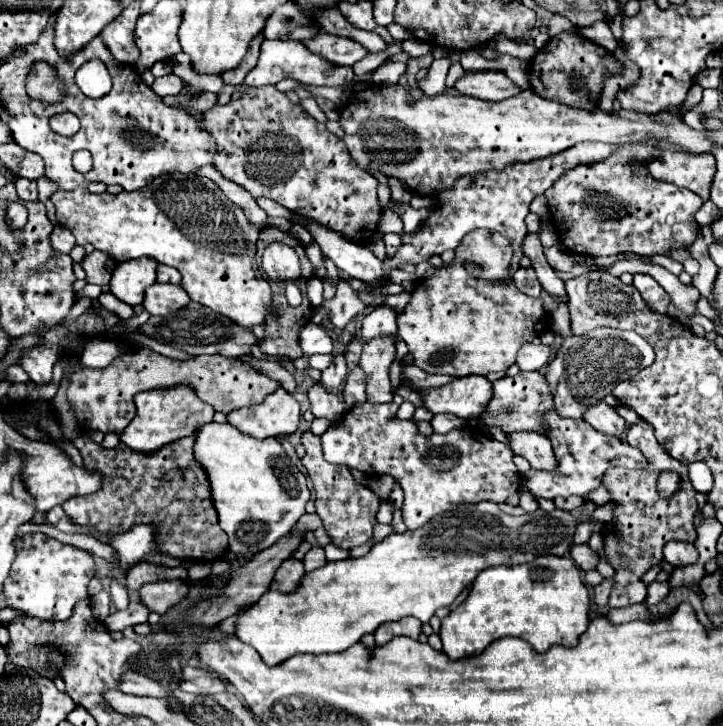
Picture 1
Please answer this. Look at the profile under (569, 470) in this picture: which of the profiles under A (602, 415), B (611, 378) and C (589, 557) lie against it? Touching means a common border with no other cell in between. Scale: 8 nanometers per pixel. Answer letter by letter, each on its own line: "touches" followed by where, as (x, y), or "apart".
A: touches (600, 431)
B: touches (565, 416)
C: apart

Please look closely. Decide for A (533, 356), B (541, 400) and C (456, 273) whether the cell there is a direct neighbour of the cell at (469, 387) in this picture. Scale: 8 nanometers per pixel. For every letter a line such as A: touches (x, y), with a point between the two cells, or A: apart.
A: apart
B: touches (489, 400)
C: touches (470, 374)

